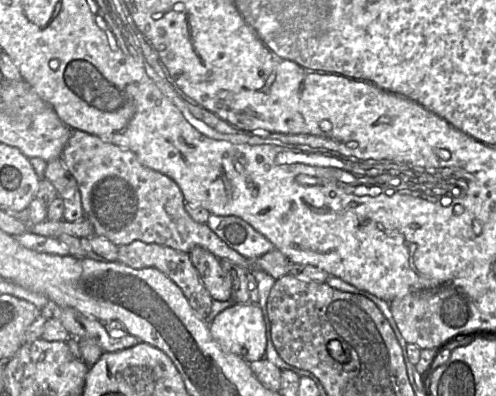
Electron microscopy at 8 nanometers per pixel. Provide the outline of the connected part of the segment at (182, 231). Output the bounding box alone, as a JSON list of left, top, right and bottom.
[60,130,291,280]

